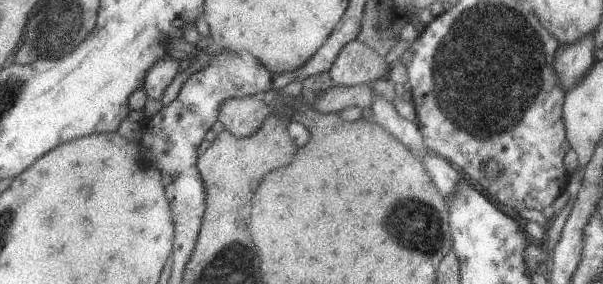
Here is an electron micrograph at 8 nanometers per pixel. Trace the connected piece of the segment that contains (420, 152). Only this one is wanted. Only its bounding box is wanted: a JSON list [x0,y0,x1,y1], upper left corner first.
[366,96,428,156]

